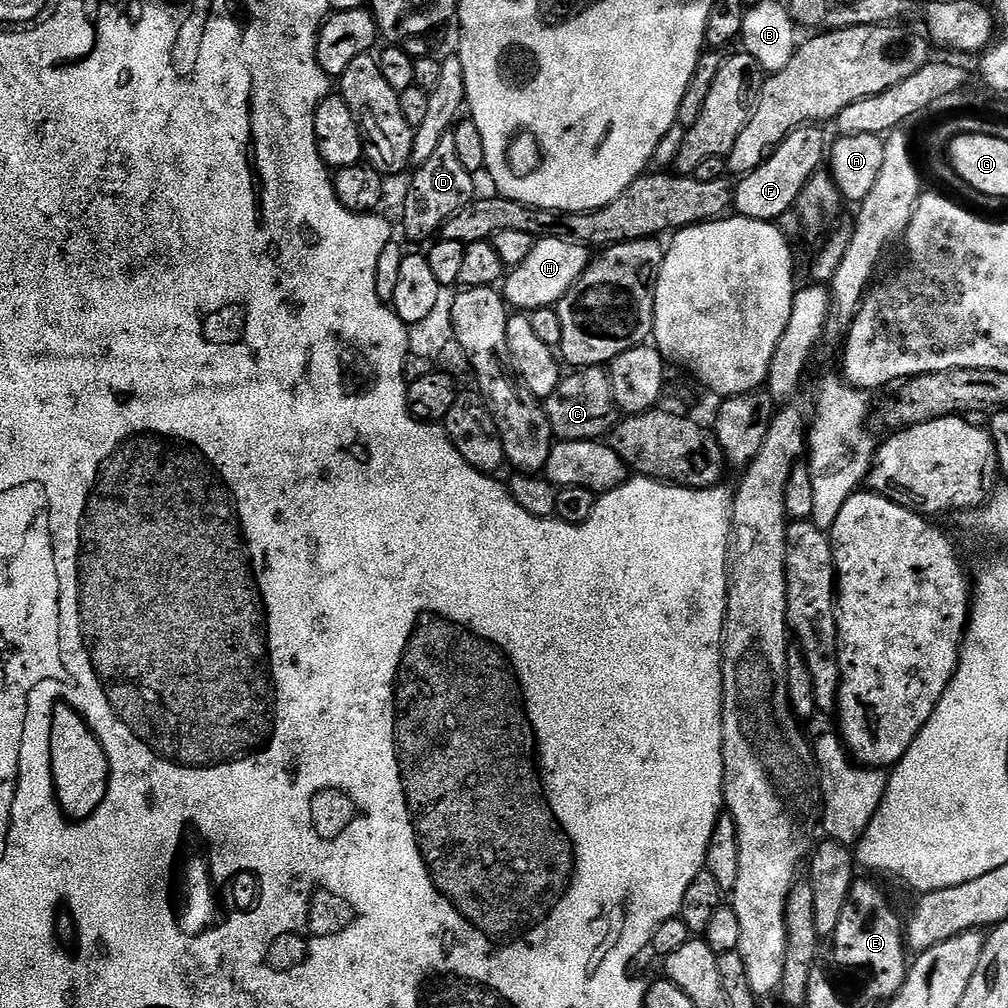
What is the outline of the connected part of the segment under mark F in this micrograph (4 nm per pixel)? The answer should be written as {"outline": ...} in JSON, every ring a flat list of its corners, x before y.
{"outline":[[805,126,794,129,794,131,772,151,768,160,762,162,762,166,758,166,750,174,739,177,738,183,735,185,732,193,735,215,745,216,751,220,767,220,769,222,779,221,779,216,784,216,787,212,789,215,789,213,795,209,796,200,802,194,806,182,810,182,812,175,821,171,822,165,825,163,826,140,824,144,824,132,822,129,823,127,820,126]]}

